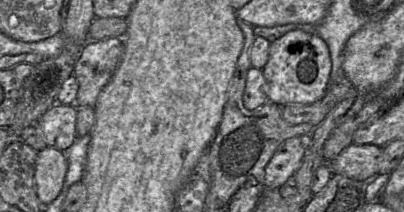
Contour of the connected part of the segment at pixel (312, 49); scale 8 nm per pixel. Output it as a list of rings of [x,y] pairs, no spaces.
[[[291,30],[270,43],[268,60],[262,68],[264,92],[268,101],[278,106],[312,104],[325,95],[331,69],[328,46],[318,34]]]

